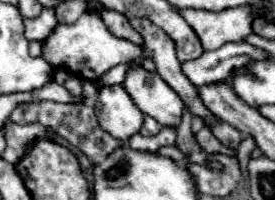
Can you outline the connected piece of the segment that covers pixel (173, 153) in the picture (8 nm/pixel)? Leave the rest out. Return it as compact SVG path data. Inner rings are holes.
M169 145L169 147L161 147L161 149L157 149L155 151L157 155L163 155L163 157L169 157L169 159L173 159L179 167L185 167L187 165L187 157L175 147L175 145Z

